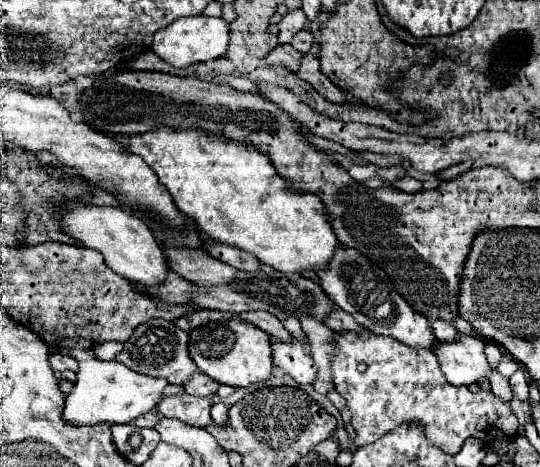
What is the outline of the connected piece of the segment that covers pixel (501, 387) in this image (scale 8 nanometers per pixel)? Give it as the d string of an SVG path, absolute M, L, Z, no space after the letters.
M494 371L494 379L490 381L490 387L492 387L492 393L494 393L494 395L498 395L506 405L510 405L510 401L512 401L512 391L510 391L508 379L504 379L498 371Z

